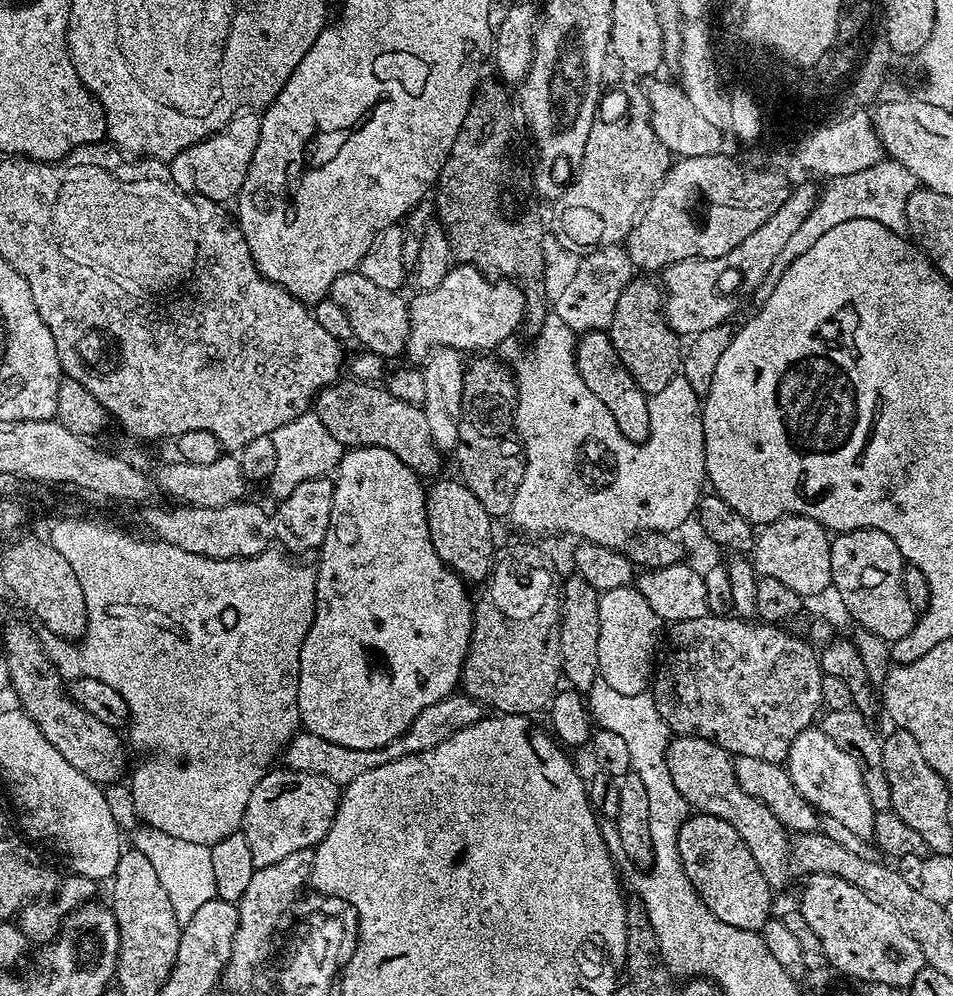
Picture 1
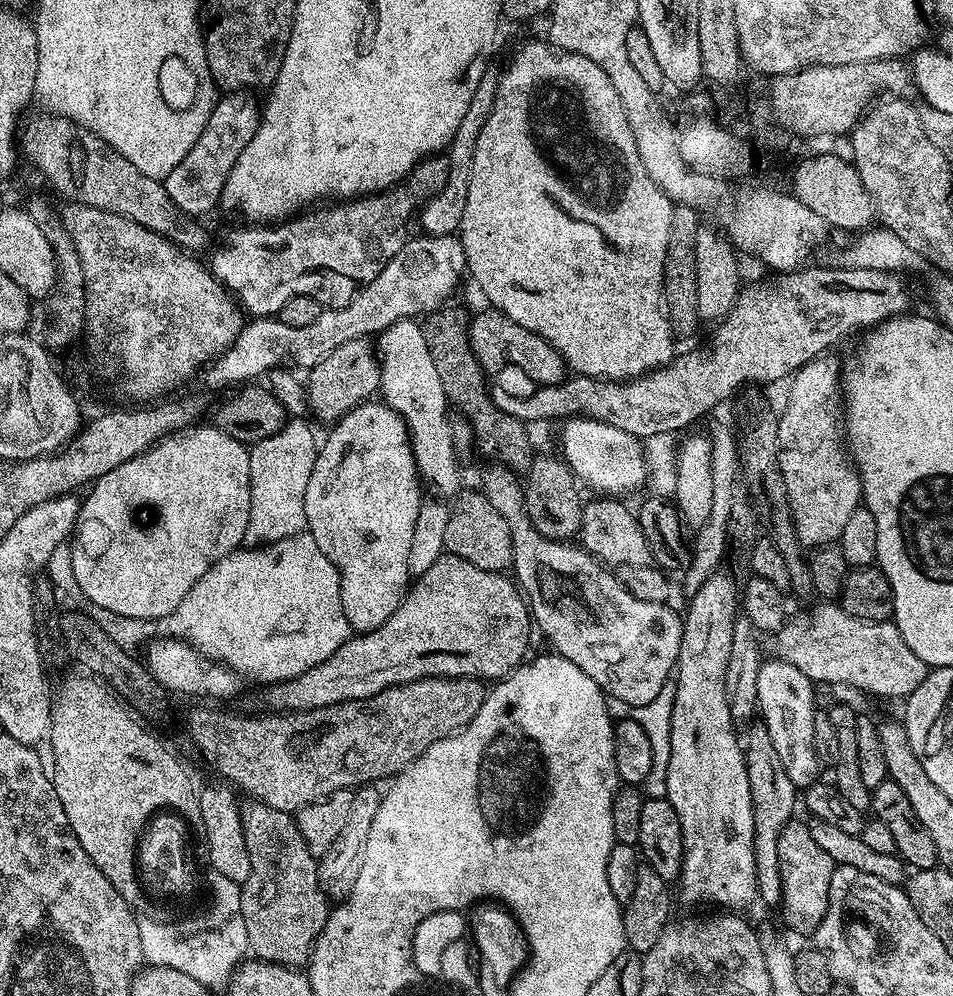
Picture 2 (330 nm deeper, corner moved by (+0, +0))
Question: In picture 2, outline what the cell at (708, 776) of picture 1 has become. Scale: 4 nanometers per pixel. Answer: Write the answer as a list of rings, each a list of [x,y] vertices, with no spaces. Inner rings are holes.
[[[792,819],[782,830],[782,838],[778,840],[778,866],[782,870],[782,894],[780,901],[784,908],[784,918],[789,926],[800,936],[811,937],[818,930],[822,918],[826,918],[828,899],[830,898],[830,878],[836,869],[836,863],[826,854],[826,850],[818,847],[814,842],[814,834],[807,823],[799,824],[799,819]]]

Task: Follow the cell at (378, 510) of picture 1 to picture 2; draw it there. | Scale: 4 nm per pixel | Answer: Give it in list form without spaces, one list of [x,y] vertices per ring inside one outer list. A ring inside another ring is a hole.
[[[365,402],[352,408],[343,417],[337,420],[332,429],[333,432],[328,437],[323,437],[323,450],[317,451],[316,461],[314,462],[314,470],[310,474],[310,482],[306,482],[306,530],[314,538],[314,542],[318,542],[318,550],[322,550],[322,554],[326,554],[326,558],[330,558],[330,562],[340,572],[340,597],[342,598],[342,610],[348,619],[349,629],[355,630],[357,633],[369,632],[378,626],[382,626],[382,622],[386,622],[386,618],[390,618],[390,614],[394,614],[394,610],[398,610],[398,606],[402,603],[405,595],[410,587],[410,573],[407,566],[407,558],[410,553],[411,542],[413,541],[414,526],[418,519],[419,508],[422,503],[420,496],[420,488],[422,489],[422,477],[419,470],[416,469],[416,459],[412,453],[412,439],[408,436],[408,427],[404,425],[404,420],[397,414],[394,409],[388,407],[383,402]],[[324,448],[328,452],[344,452],[344,457],[336,464],[336,469],[332,472],[332,477],[328,480],[328,456],[324,453]]]

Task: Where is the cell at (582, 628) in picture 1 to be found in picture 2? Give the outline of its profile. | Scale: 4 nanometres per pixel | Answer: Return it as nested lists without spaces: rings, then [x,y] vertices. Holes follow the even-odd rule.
[[[559,455],[535,456],[531,457],[527,465],[528,480],[526,478],[526,483],[523,485],[525,508],[532,525],[539,534],[548,539],[571,541],[580,531],[584,508],[582,499],[580,500],[581,489],[578,487],[577,478]]]

